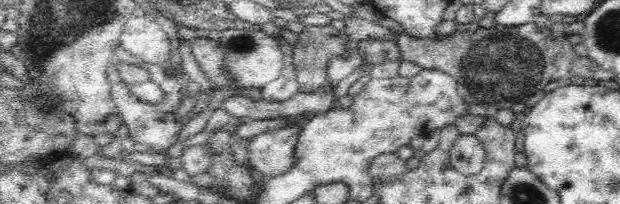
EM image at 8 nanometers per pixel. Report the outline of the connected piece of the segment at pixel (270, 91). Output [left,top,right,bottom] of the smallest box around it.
[261,41,299,102]

